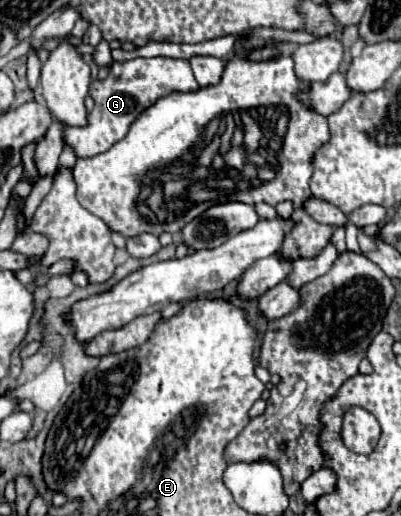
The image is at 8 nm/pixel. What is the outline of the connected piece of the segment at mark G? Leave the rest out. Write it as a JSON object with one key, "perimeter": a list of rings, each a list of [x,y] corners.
{"perimeter":[[[133,58],[127,62],[113,62],[109,76],[103,80],[97,78],[89,86],[89,96],[93,98],[95,108],[87,118],[87,126],[67,128],[65,144],[73,146],[77,156],[95,156],[97,152],[105,152],[105,148],[111,148],[125,136],[137,112],[149,108],[149,104],[153,104],[157,98],[167,96],[169,92],[191,92],[197,88],[199,84],[195,82],[187,60]]]}

